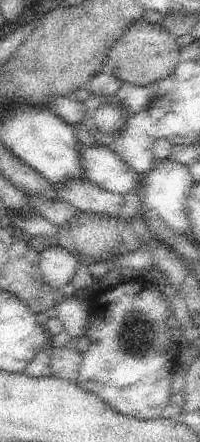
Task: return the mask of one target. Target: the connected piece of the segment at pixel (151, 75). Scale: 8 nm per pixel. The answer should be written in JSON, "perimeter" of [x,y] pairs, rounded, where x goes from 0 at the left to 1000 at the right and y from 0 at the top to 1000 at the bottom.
{"perimeter":[[[720,38],[645,54],[615,81],[575,95],[535,131],[530,158],[615,188],[725,197],[855,172],[890,149],[895,127],[885,81],[855,77],[815,54],[755,54]]]}

